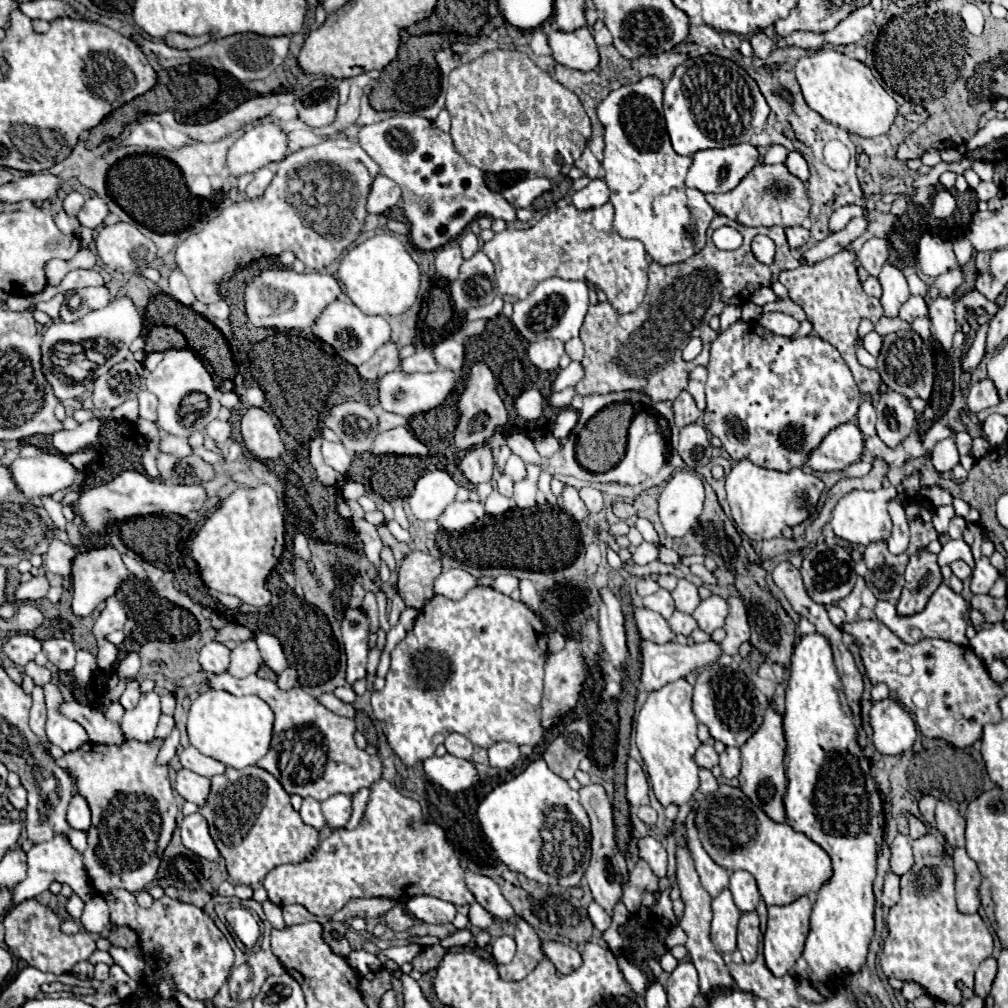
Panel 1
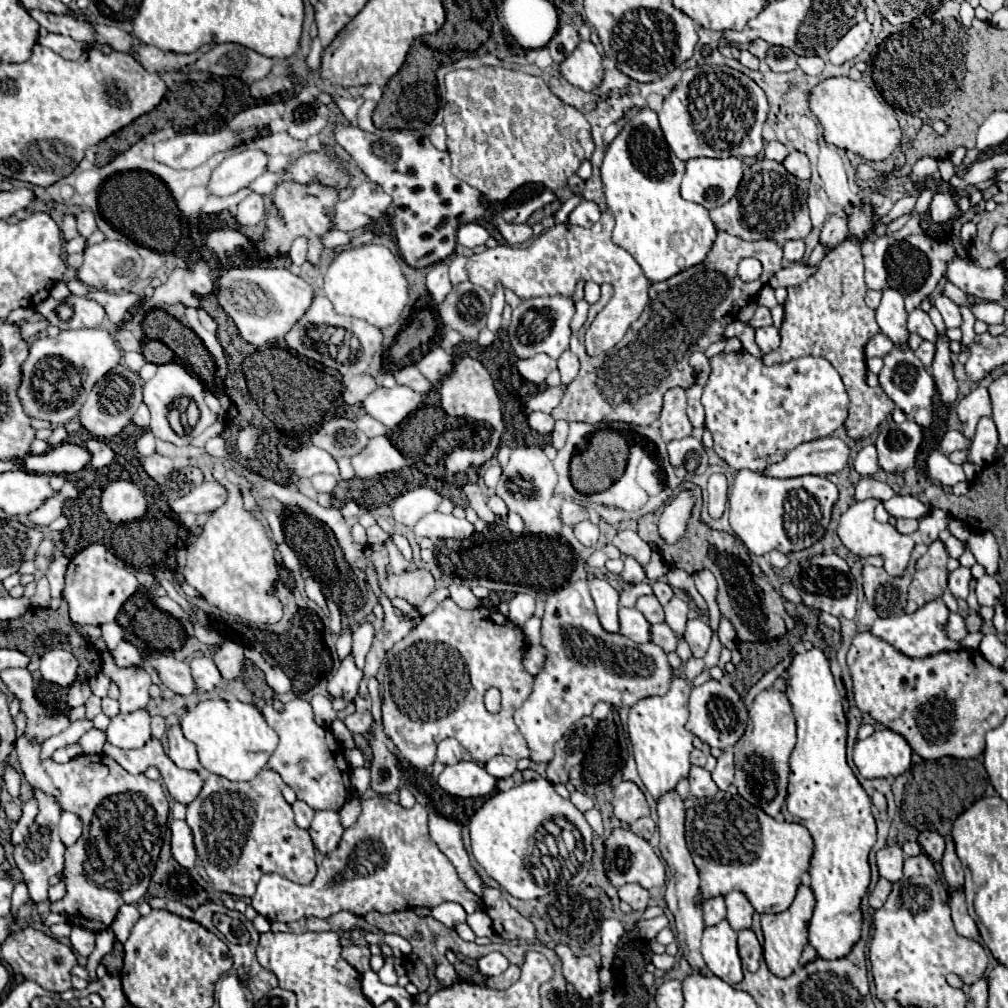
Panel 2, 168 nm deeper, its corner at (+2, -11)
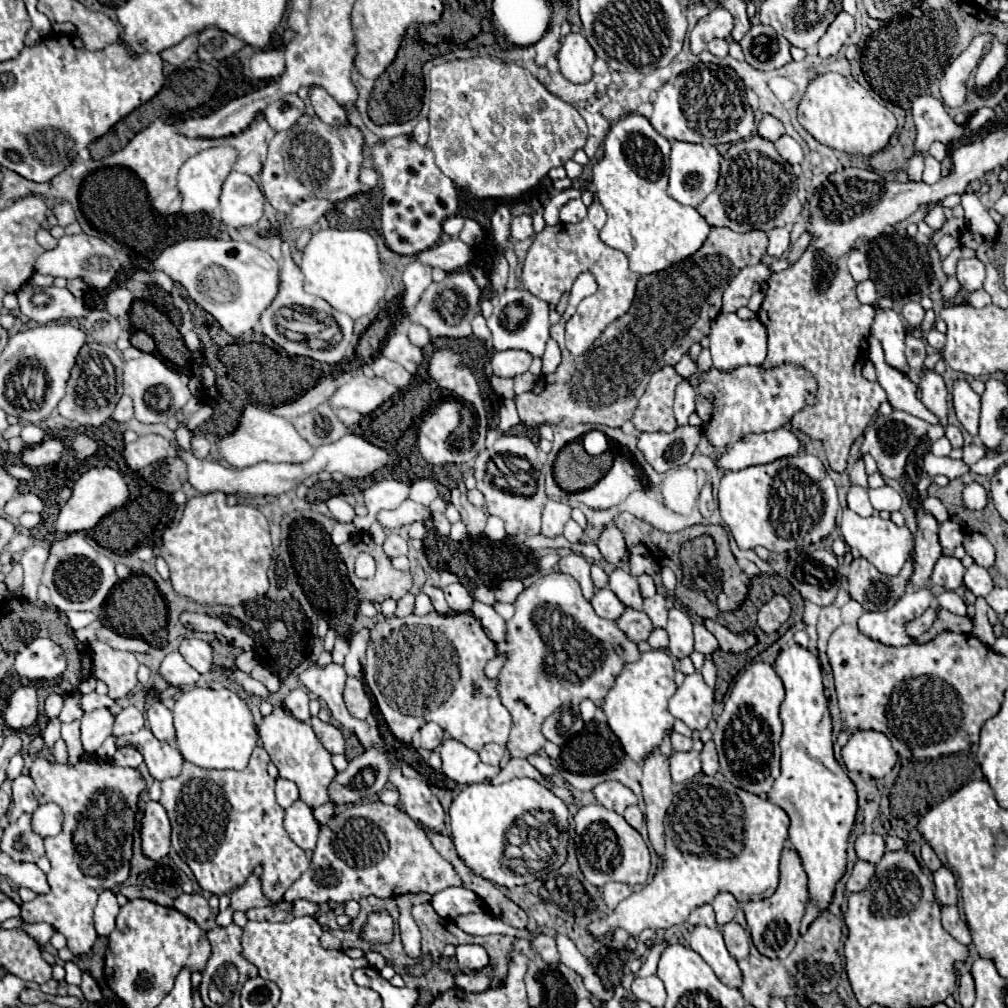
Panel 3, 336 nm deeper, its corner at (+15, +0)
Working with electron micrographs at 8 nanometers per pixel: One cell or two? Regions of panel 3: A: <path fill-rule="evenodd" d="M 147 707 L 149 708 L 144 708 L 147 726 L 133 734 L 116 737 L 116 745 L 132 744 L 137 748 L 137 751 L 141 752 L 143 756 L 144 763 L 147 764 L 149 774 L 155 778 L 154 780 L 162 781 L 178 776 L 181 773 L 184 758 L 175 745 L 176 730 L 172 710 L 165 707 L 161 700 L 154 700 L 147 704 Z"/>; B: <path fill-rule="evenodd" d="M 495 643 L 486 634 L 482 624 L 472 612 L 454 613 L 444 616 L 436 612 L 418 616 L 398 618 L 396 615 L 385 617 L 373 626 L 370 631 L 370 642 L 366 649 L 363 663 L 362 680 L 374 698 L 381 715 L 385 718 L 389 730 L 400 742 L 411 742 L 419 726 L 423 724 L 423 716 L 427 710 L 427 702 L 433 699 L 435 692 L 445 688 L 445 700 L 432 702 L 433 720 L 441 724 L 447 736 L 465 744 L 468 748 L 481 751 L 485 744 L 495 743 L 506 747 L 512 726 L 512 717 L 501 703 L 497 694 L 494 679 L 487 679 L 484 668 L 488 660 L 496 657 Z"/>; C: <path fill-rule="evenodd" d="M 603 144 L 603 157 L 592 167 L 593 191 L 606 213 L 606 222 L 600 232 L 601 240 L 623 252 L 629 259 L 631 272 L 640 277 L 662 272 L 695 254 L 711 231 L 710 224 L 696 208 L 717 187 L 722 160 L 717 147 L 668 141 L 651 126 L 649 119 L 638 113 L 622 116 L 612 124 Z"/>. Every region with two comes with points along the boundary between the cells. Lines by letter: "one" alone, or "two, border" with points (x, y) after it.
A: two, border (147, 725), (156, 737), (174, 744)
B: one
C: two, border (670, 141), (666, 191), (674, 199), (695, 209)

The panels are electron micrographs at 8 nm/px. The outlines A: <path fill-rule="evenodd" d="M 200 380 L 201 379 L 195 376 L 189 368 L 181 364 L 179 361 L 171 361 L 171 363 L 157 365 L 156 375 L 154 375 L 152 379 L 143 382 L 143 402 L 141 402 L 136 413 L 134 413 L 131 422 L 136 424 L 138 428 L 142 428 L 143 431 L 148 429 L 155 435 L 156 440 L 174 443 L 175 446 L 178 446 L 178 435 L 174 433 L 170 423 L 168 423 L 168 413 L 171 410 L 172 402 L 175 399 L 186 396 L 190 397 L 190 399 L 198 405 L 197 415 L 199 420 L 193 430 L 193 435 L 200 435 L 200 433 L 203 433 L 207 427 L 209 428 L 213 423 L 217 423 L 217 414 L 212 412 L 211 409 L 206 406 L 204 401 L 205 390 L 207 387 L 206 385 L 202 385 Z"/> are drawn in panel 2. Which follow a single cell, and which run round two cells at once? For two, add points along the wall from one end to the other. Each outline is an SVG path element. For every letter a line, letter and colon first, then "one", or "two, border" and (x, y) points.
A: two, border (143, 401), (150, 413), (148, 428)

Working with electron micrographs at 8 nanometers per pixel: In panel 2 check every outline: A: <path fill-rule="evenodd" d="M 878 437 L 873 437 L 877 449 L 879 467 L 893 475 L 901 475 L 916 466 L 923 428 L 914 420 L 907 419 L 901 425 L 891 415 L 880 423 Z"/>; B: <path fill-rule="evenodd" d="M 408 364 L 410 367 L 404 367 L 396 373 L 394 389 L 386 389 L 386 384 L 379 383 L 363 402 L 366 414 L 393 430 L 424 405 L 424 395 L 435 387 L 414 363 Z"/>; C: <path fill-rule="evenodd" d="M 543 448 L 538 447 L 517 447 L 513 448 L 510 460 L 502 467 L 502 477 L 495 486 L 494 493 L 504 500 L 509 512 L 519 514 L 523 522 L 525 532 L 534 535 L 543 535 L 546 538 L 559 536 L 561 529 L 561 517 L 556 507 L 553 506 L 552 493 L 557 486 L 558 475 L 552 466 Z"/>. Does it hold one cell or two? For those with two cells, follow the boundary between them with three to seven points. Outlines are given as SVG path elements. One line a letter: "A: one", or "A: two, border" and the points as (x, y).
A: one
B: two, border (394, 383), (409, 386), (418, 390), (423, 395)
C: one

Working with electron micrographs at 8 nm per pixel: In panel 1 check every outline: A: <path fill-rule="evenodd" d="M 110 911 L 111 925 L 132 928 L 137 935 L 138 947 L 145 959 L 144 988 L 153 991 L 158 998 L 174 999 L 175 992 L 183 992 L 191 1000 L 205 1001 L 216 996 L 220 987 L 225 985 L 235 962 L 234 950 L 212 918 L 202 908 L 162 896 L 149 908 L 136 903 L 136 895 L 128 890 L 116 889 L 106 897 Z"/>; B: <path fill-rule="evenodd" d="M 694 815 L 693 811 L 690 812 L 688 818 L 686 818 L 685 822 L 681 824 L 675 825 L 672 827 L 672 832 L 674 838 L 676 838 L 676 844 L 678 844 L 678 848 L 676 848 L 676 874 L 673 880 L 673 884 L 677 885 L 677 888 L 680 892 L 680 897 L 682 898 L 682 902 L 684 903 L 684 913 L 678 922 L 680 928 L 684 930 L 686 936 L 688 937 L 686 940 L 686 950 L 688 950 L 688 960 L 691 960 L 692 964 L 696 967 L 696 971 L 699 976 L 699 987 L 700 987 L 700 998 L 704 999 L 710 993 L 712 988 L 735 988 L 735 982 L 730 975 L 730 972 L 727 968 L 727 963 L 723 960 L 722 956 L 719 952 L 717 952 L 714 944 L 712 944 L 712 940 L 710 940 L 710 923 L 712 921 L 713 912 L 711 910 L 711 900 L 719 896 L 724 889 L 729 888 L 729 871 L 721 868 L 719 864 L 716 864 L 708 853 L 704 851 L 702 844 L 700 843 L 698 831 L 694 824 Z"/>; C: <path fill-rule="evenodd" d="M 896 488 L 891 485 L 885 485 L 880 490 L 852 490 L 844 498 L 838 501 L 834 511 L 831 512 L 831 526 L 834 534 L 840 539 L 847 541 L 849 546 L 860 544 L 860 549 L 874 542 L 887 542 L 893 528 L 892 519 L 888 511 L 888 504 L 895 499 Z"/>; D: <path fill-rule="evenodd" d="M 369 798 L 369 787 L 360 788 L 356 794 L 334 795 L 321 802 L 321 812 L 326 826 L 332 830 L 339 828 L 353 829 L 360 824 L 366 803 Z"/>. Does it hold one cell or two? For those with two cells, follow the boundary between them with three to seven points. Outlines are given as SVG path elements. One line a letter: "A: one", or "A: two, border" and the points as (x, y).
A: one
B: two, border (685, 822), (685, 840), (693, 860), (693, 866), (698, 874), (701, 885), (713, 898)
C: one
D: two, border (352, 796), (351, 811), (345, 824), (346, 826)

